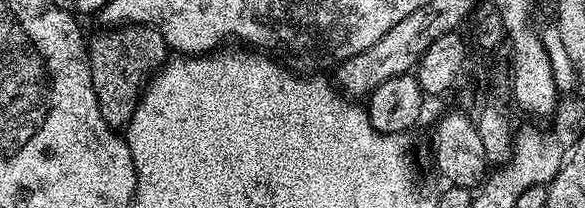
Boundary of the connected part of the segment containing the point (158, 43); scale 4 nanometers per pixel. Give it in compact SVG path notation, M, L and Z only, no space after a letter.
M119 25L90 40L89 58L97 105L101 109L101 117L105 117L113 129L126 128L130 123L145 84L167 62L168 49L162 33L150 25Z

